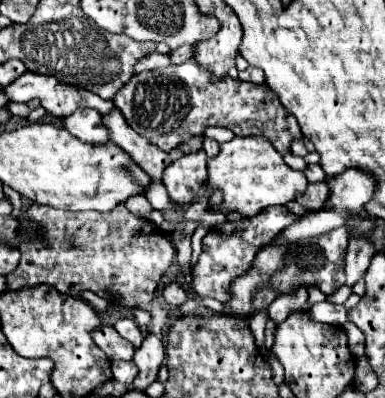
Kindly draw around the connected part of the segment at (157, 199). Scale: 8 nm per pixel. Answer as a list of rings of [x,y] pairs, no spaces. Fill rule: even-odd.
[[[153,181],[153,187],[149,189],[147,199],[149,199],[149,203],[153,205],[153,209],[157,209],[157,211],[167,211],[167,209],[173,209],[173,205],[169,203],[169,197],[165,195],[165,187],[163,187],[163,183]]]

